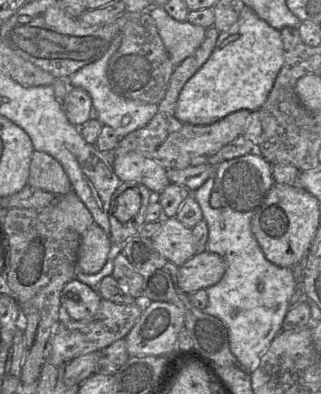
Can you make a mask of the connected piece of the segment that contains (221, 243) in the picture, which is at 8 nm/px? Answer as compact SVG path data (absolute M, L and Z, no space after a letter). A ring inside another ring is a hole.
M256 150L221 162L215 166L213 176L191 192L208 226L206 250L220 255L226 267L222 279L205 289L208 305L202 311L226 325L231 352L238 365L251 374L272 340L282 330L282 323L290 308L289 300L297 285L290 268L278 267L265 258L251 229L253 216L275 183L271 169L272 165ZM212 191L220 195L221 206L218 208L210 206Z

